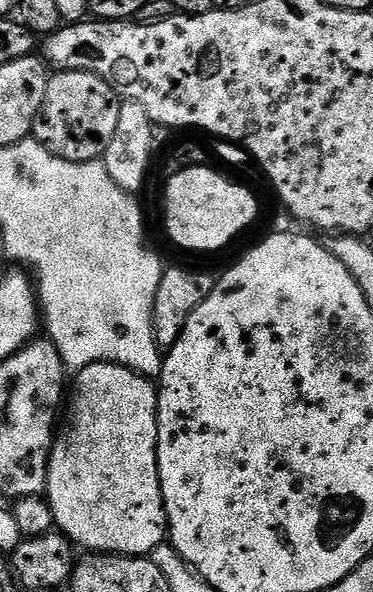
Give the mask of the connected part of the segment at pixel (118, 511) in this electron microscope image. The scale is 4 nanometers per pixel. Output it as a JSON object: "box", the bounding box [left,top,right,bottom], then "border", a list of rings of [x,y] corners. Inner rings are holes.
{"box":[45,363,168,557],"border":[[[94,363],[88,367],[78,368],[77,374],[79,375],[75,379],[75,388],[70,388],[69,391],[69,402],[65,407],[65,415],[67,411],[67,424],[62,424],[61,430],[56,434],[52,444],[51,444],[51,456],[47,462],[47,489],[45,492],[45,498],[51,507],[51,512],[55,518],[55,527],[62,531],[68,539],[71,540],[72,544],[76,548],[84,547],[82,550],[87,553],[114,553],[116,555],[130,555],[132,557],[147,557],[154,552],[155,548],[160,546],[168,538],[167,534],[167,514],[163,508],[163,494],[161,493],[161,481],[159,480],[159,470],[157,469],[157,413],[159,412],[159,392],[157,390],[156,384],[152,382],[148,376],[140,375],[137,371],[130,371],[128,367],[121,366],[120,363]]]}

